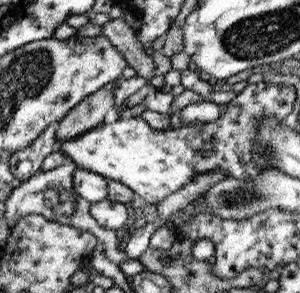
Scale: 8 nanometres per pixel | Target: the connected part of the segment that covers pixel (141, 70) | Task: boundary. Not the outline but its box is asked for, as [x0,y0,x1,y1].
[100,18,154,80]

